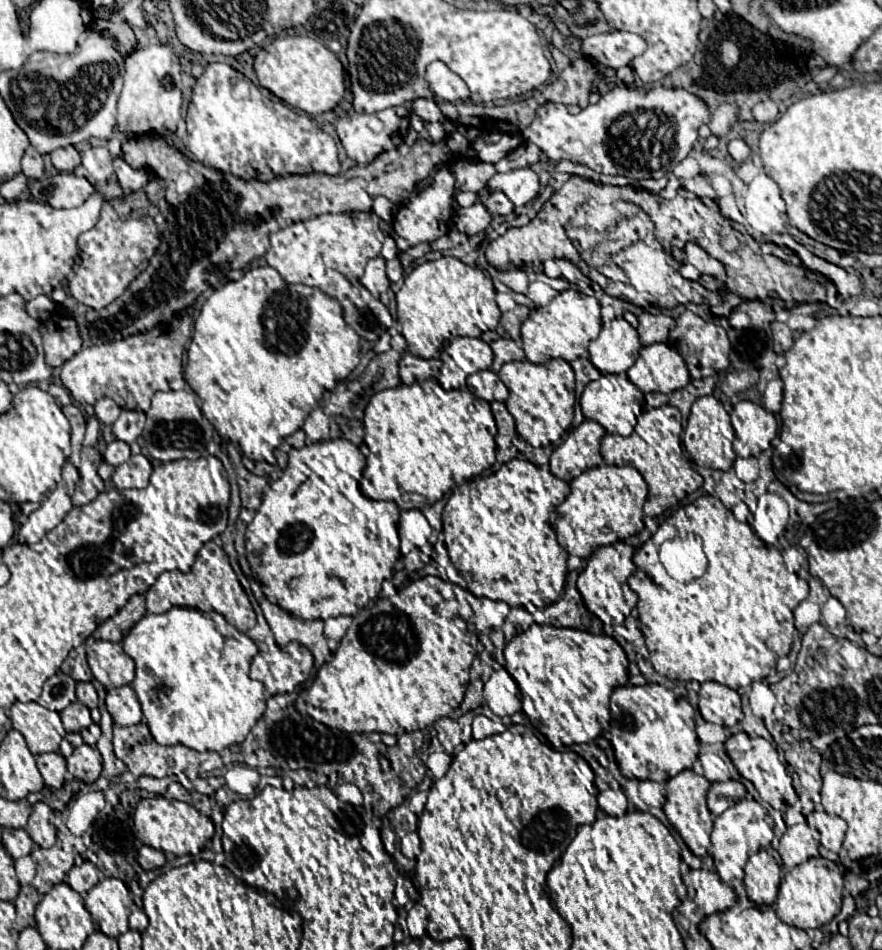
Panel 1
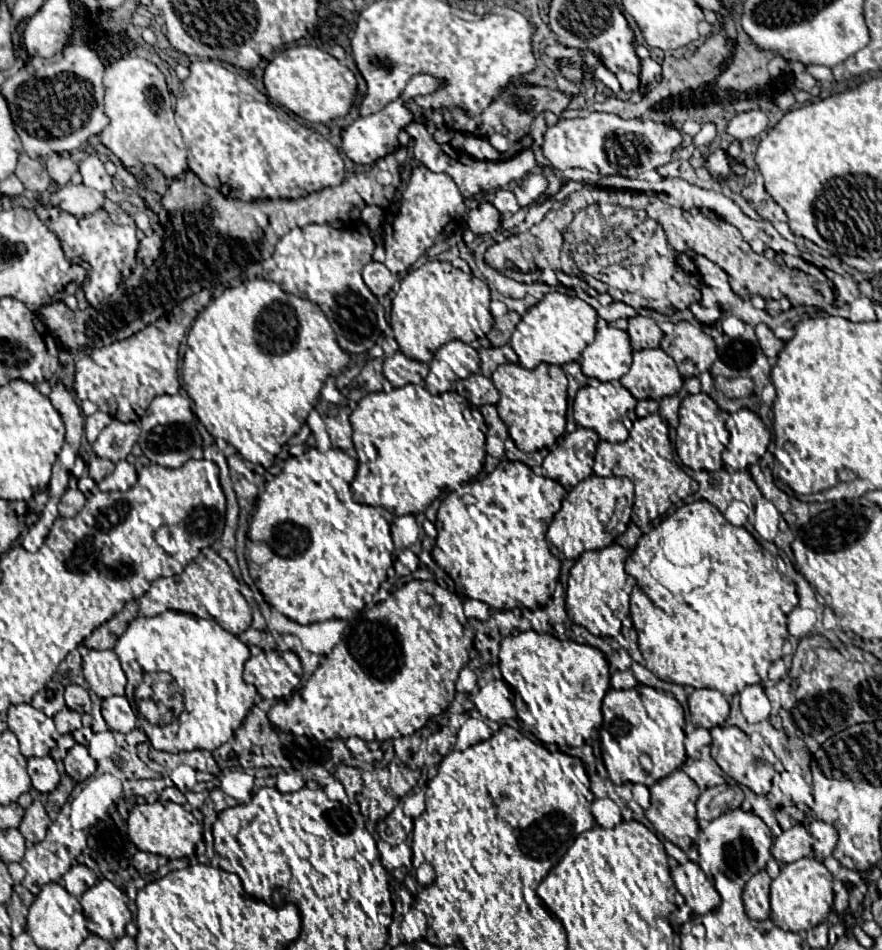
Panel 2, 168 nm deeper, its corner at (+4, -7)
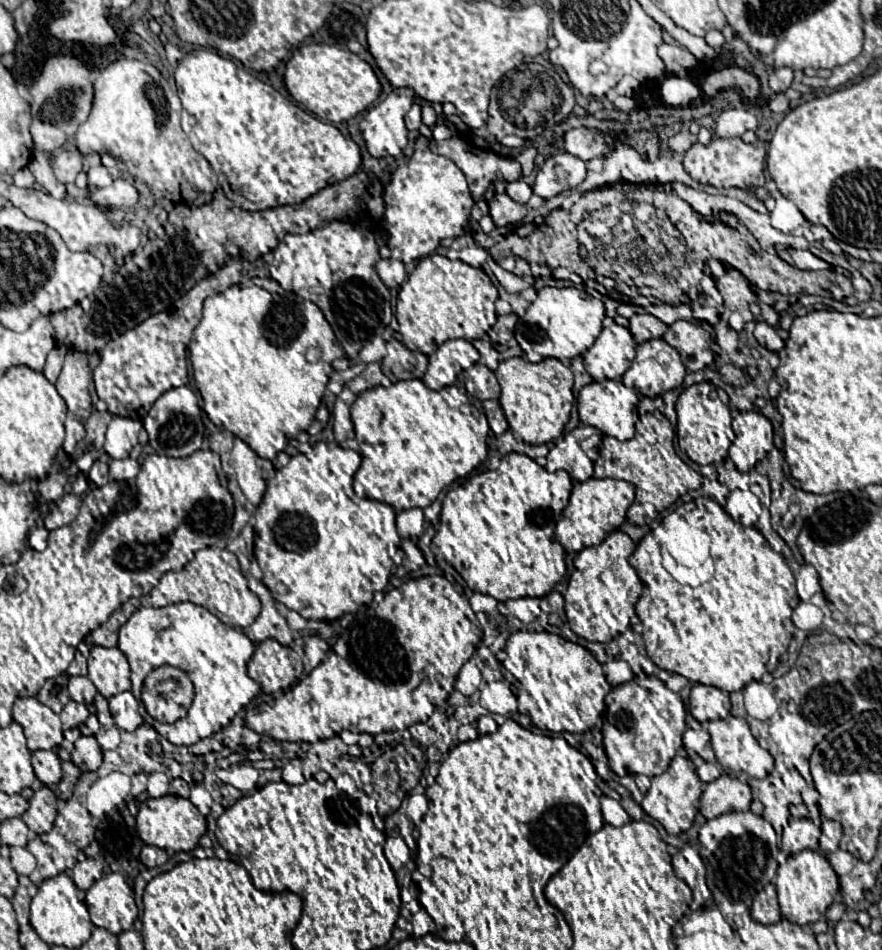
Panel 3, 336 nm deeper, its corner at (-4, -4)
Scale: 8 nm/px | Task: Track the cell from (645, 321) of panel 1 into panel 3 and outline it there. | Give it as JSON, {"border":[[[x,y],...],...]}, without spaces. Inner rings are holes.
{"border":[[[638,313],[638,315],[630,317],[628,329],[630,329],[636,343],[644,343],[644,341],[650,341],[650,339],[660,339],[668,327],[660,319],[656,319],[654,315]]]}

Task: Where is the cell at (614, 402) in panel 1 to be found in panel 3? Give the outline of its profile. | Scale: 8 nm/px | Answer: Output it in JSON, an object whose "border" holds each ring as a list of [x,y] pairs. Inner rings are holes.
{"border":[[[608,379],[602,383],[592,381],[590,385],[582,387],[582,391],[578,393],[578,413],[580,413],[580,421],[584,425],[596,427],[600,429],[604,435],[616,437],[620,441],[628,441],[634,437],[634,423],[638,419],[638,393],[634,389],[624,387],[622,381],[616,379]]]}

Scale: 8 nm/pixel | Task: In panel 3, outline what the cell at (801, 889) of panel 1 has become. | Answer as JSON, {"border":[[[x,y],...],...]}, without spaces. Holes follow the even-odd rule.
{"border":[[[802,851],[796,855],[790,855],[784,865],[778,867],[776,877],[776,891],[778,891],[778,902],[782,915],[790,923],[808,925],[824,917],[828,905],[832,903],[834,895],[838,893],[838,875],[834,873],[832,865],[816,851]]]}

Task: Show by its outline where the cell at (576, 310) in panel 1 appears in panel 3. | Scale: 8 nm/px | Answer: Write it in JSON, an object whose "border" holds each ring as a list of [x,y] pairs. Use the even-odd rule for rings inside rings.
{"border":[[[542,287],[538,291],[538,299],[530,303],[524,317],[518,319],[514,335],[528,361],[540,363],[546,357],[554,357],[564,365],[570,365],[576,355],[582,355],[592,347],[602,331],[602,319],[605,317],[604,303],[584,291],[578,291],[576,287]]]}

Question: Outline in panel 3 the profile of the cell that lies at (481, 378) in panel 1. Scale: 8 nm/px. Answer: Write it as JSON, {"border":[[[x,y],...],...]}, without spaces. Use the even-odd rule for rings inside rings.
{"border":[[[476,363],[472,369],[462,371],[460,385],[466,389],[466,393],[478,397],[480,401],[500,397],[500,385],[498,385],[494,373],[488,367],[484,367],[482,363]]]}

